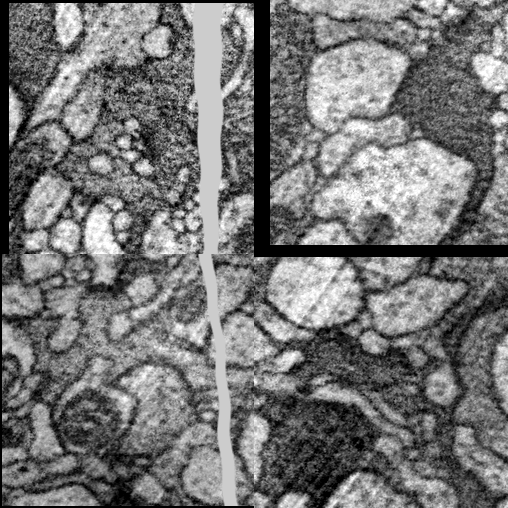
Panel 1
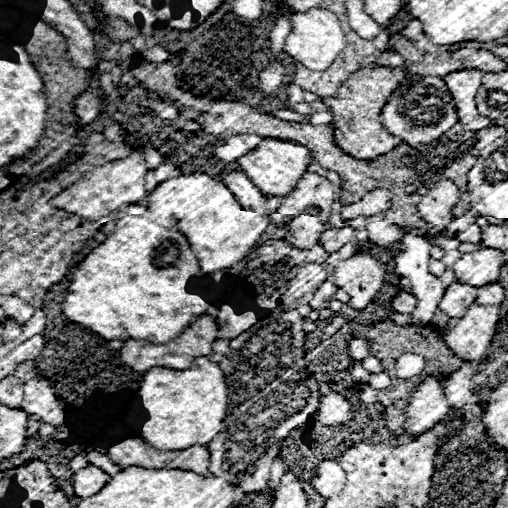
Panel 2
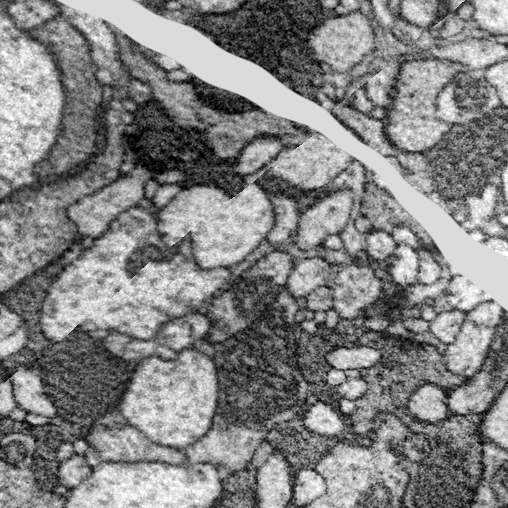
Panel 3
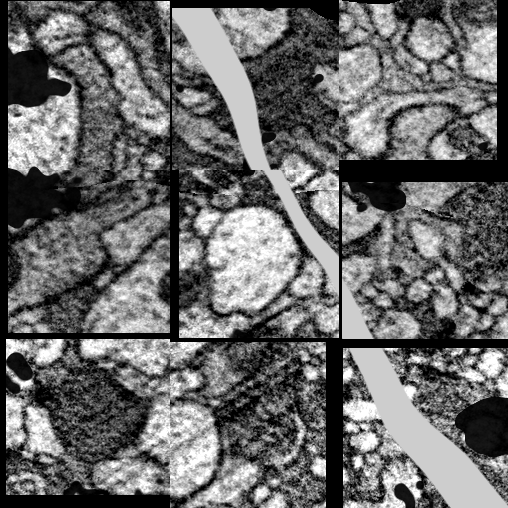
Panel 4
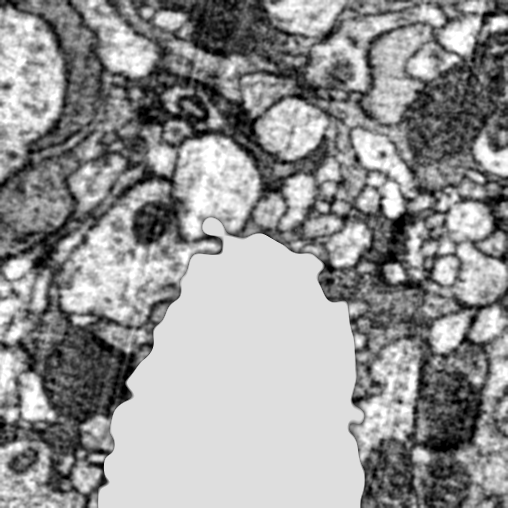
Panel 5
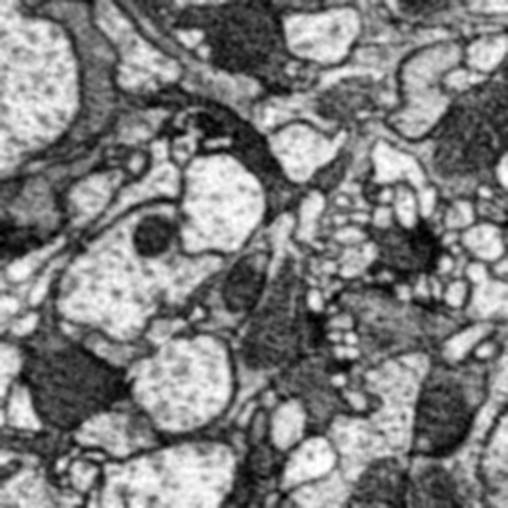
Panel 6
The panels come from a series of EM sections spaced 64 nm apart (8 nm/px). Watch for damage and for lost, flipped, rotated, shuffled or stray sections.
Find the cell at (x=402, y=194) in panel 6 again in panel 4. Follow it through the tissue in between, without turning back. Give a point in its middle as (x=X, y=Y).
(x=444, y=301)

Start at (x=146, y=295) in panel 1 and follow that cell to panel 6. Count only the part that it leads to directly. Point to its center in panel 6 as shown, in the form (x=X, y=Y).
(x=383, y=217)

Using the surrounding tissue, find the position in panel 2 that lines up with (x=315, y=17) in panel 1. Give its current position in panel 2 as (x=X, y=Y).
(x=208, y=475)

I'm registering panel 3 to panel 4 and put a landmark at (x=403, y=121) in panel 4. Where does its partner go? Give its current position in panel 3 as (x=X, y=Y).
(x=418, y=72)

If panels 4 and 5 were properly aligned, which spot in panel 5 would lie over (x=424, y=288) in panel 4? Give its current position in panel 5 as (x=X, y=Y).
(x=372, y=196)

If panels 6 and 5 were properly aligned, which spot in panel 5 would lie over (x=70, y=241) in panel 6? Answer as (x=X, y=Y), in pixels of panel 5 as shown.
(x=71, y=232)

